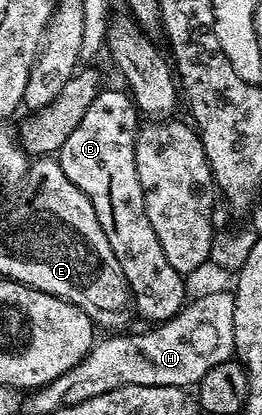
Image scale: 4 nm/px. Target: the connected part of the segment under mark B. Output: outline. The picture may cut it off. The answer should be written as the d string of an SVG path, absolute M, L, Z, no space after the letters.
M102 90L95 102L87 106L83 122L79 122L67 142L63 142L59 159L63 174L67 174L67 178L91 198L91 206L95 206L95 218L99 218L99 226L103 226L103 234L107 234L107 242L111 242L119 266L123 266L136 315L149 320L145 322L160 322L180 312L187 295L182 273L167 262L167 254L163 254L163 246L159 246L159 238L155 238L155 230L151 230L147 218L139 174L135 174L139 113L128 91L120 91Z

